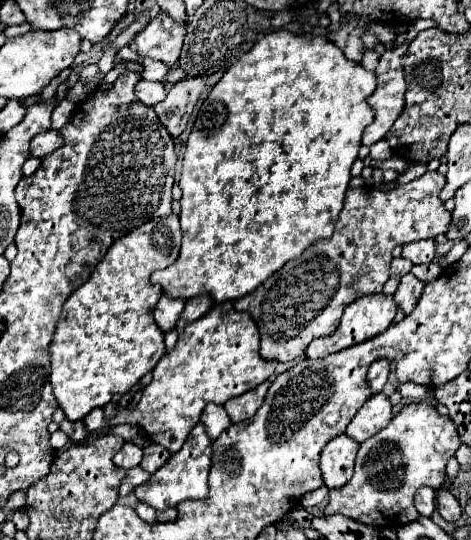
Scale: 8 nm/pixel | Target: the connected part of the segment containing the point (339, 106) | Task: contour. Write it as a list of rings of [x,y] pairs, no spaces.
[[[279,29],[273,33],[263,35],[249,53],[245,53],[235,65],[231,65],[225,75],[219,79],[219,83],[211,89],[209,97],[205,99],[203,107],[197,113],[195,127],[187,141],[187,151],[183,159],[183,173],[179,187],[183,191],[181,197],[181,231],[183,231],[183,243],[181,243],[181,255],[179,259],[169,265],[163,271],[155,271],[151,275],[153,283],[159,283],[169,297],[181,297],[181,299],[193,299],[197,295],[209,293],[215,303],[233,301],[239,299],[253,289],[259,287],[269,275],[279,271],[287,261],[297,259],[311,243],[317,239],[325,239],[333,235],[335,221],[341,213],[345,191],[351,181],[351,167],[357,161],[357,153],[361,147],[361,135],[363,129],[373,123],[375,115],[373,109],[367,103],[367,97],[377,87],[377,77],[373,71],[367,71],[361,63],[349,61],[339,47],[335,47],[323,35],[309,35],[305,33],[294,34],[290,31]]]

